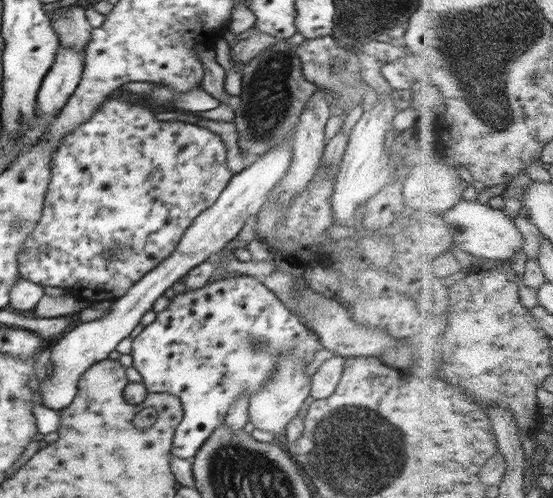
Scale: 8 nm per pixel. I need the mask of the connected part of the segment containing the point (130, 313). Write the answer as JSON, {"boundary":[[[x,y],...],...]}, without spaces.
{"boundary":[[[293,135],[287,136],[280,146],[274,147],[261,157],[256,157],[254,161],[249,161],[242,172],[234,175],[216,202],[187,227],[175,250],[133,284],[125,295],[112,301],[111,311],[107,315],[79,324],[51,346],[50,361],[53,371],[47,375],[43,386],[40,387],[43,406],[62,410],[71,404],[77,394],[79,378],[91,365],[107,359],[121,340],[133,335],[143,314],[152,310],[155,300],[163,296],[169,287],[183,280],[191,269],[205,262],[211,255],[222,252],[225,245],[237,237],[243,225],[258,216],[258,211],[267,201],[267,195],[282,181],[289,169],[292,138]]]}

